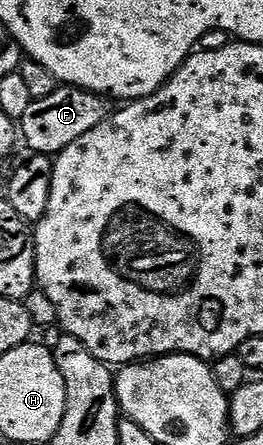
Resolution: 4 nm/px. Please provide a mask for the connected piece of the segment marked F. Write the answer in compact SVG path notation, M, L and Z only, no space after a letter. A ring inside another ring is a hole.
M61 84L53 93L44 98L36 98L29 104L25 116L21 120L21 138L27 142L31 154L45 154L54 156L59 154L73 140L85 136L92 128L97 128L106 120L109 113L108 99L102 94L95 94L92 90L82 90L79 86Z

